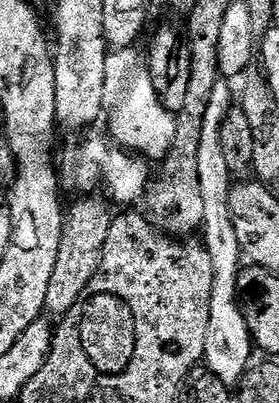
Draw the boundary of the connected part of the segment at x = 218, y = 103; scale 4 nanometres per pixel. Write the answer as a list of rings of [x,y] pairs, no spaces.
[[[219,82],[211,90],[211,102],[207,102],[207,114],[203,114],[203,134],[199,134],[199,190],[203,190],[203,243],[213,259],[213,289],[211,290],[211,314],[207,322],[207,346],[204,367],[219,382],[230,386],[240,385],[254,359],[253,335],[247,330],[247,322],[237,302],[237,275],[243,267],[239,238],[231,218],[231,190],[235,174],[227,166],[223,154],[221,131],[223,118],[235,107],[235,92],[228,83]]]

